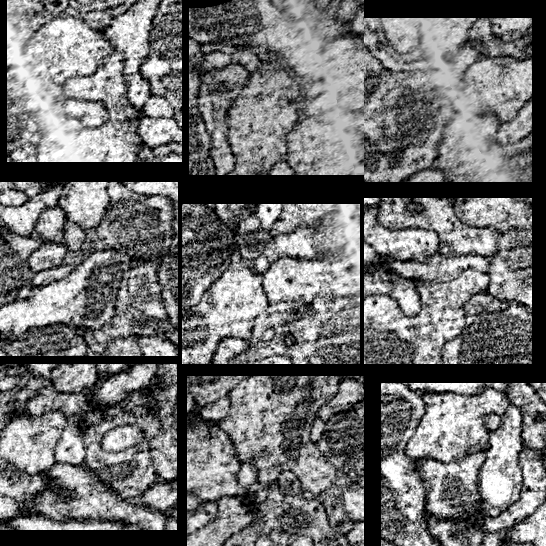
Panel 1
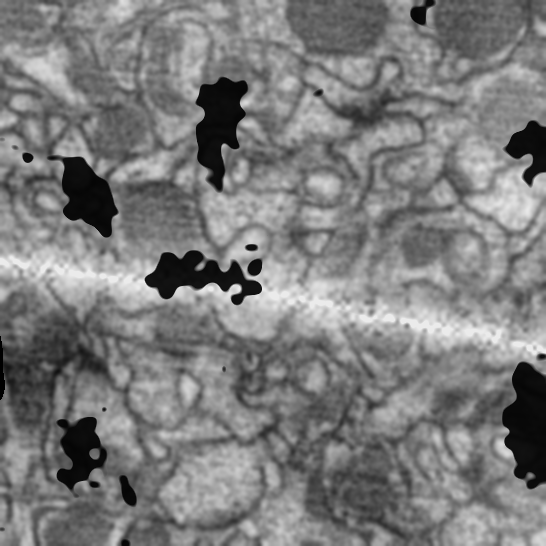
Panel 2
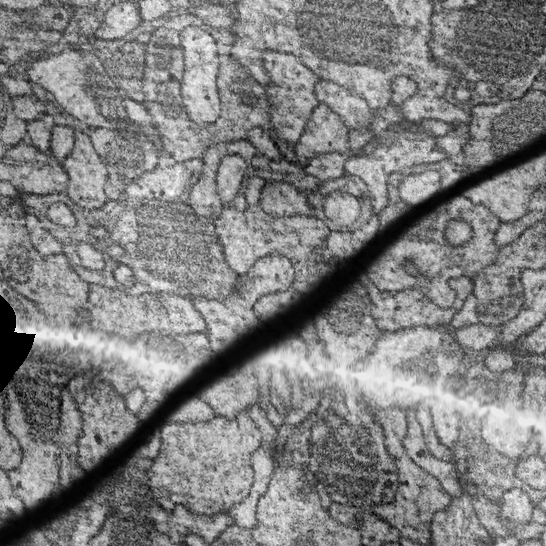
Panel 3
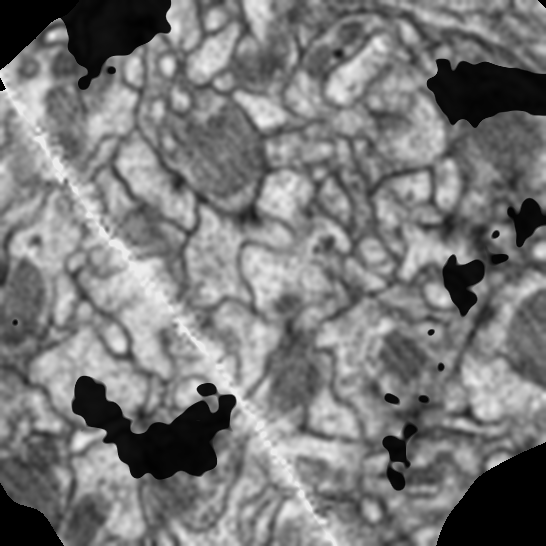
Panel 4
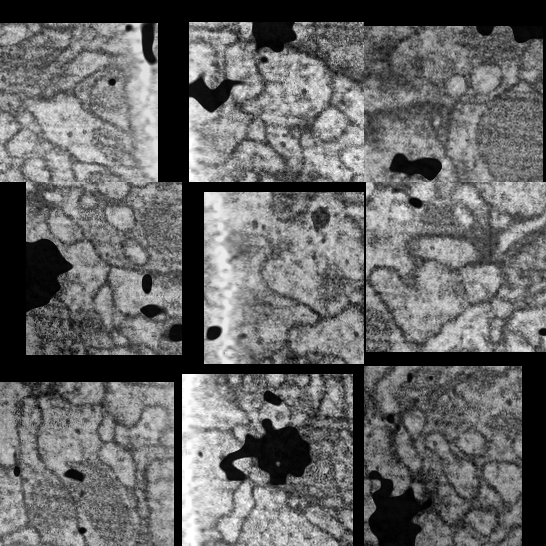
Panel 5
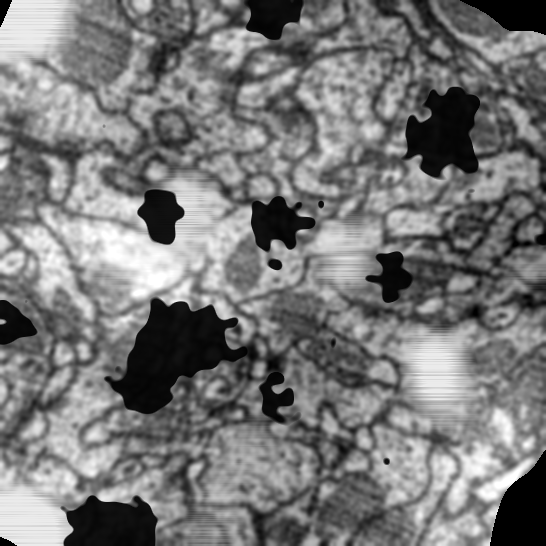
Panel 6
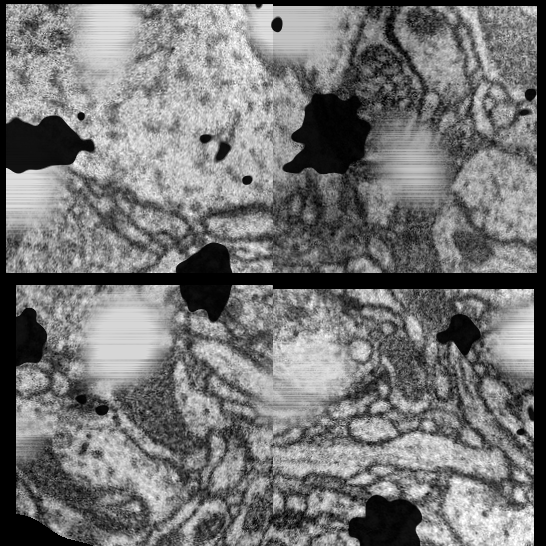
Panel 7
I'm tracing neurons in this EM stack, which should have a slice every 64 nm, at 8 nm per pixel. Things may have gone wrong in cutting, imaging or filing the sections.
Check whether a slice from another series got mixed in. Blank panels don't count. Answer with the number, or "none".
7

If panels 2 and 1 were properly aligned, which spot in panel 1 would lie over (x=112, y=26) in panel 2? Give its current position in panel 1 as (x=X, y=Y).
(x=137, y=328)

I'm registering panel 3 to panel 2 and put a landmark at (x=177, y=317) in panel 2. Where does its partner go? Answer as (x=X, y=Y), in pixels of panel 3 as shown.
(x=169, y=341)

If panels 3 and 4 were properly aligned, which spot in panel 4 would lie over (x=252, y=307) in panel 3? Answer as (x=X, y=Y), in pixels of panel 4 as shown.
(x=242, y=244)

